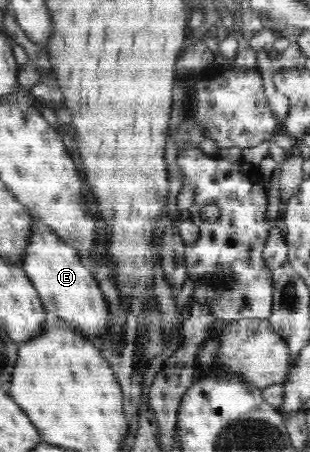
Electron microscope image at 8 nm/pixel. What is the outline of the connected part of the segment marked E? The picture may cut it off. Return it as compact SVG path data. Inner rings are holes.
M37 221L37 230L33 230L33 242L29 242L29 250L24 251L25 266L20 267L40 295L49 322L57 319L65 321L65 324L71 322L75 326L75 332L83 332L85 336L99 336L101 332L107 332L111 326L107 301L103 300L94 273L81 262L73 247L57 237L53 229Z

